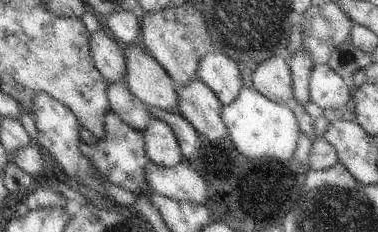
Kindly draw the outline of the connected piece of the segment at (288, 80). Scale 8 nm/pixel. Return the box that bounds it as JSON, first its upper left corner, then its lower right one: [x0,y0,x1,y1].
[252,56,292,105]

